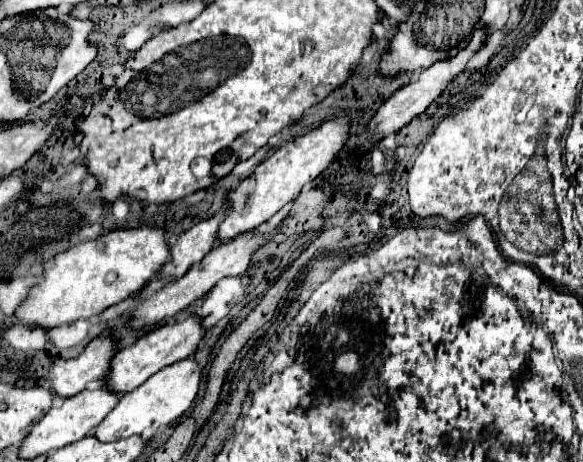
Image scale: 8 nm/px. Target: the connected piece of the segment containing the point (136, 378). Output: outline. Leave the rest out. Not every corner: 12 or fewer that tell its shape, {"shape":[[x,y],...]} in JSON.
{"shape":[[195,316],[143,334],[111,360],[115,394],[189,358],[207,330]]}

